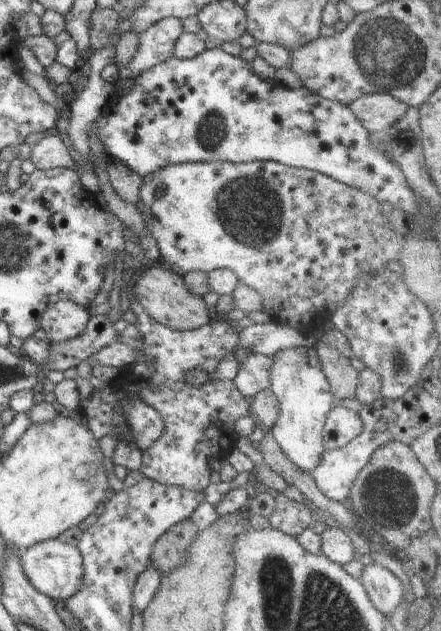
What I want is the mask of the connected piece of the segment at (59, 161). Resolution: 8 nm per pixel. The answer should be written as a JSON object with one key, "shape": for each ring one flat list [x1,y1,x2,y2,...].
{"shape":[[54,131,46,133,42,140,39,140,31,150,31,162,36,170,47,171,56,167,75,168,76,163,70,156,69,148,64,146,64,143]]}

